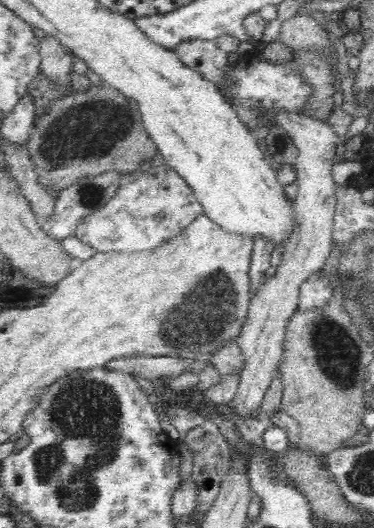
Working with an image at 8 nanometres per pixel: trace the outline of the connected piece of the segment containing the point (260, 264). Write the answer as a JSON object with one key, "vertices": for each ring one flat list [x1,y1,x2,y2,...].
{"vertices":[[256,235,254,250,251,258,249,270,250,279,250,296,252,299,258,294,258,288,262,288,268,280,266,280,266,270,271,266,271,256,275,249,276,241,264,235]]}

